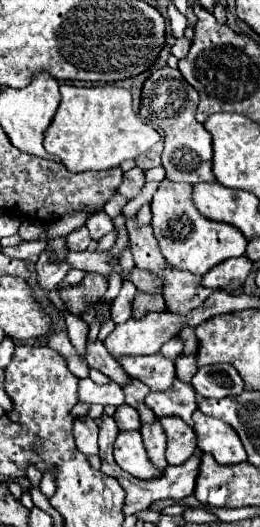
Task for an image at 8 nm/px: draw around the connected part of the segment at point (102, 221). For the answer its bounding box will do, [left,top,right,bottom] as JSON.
[85,211,113,241]

